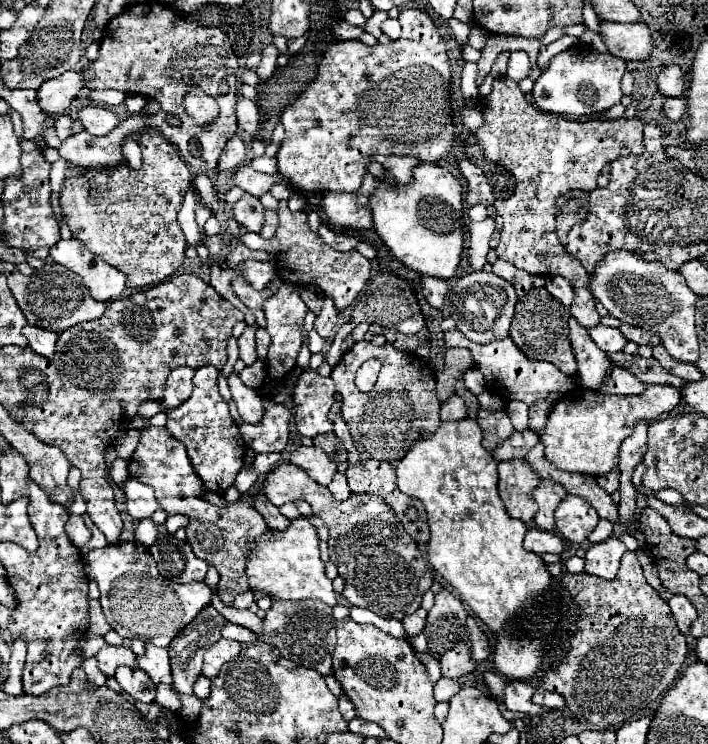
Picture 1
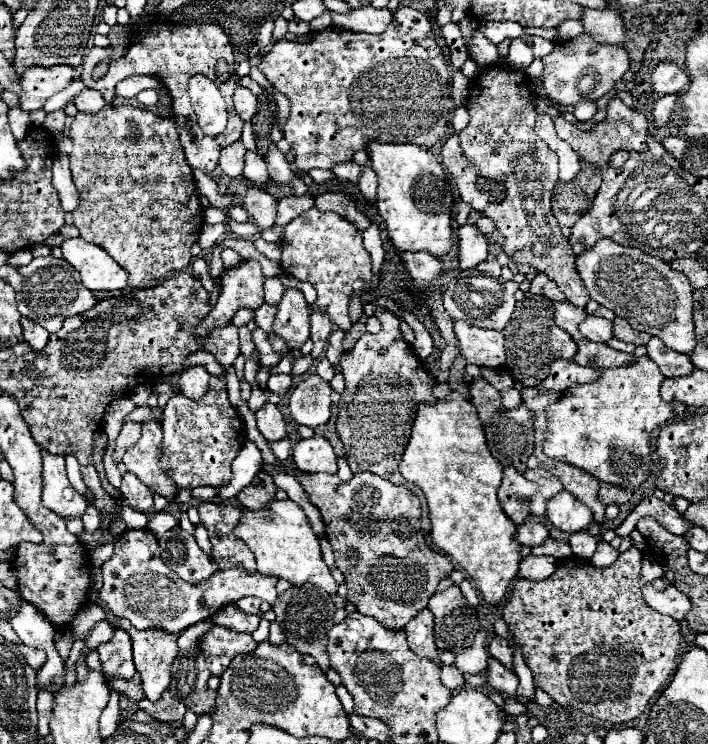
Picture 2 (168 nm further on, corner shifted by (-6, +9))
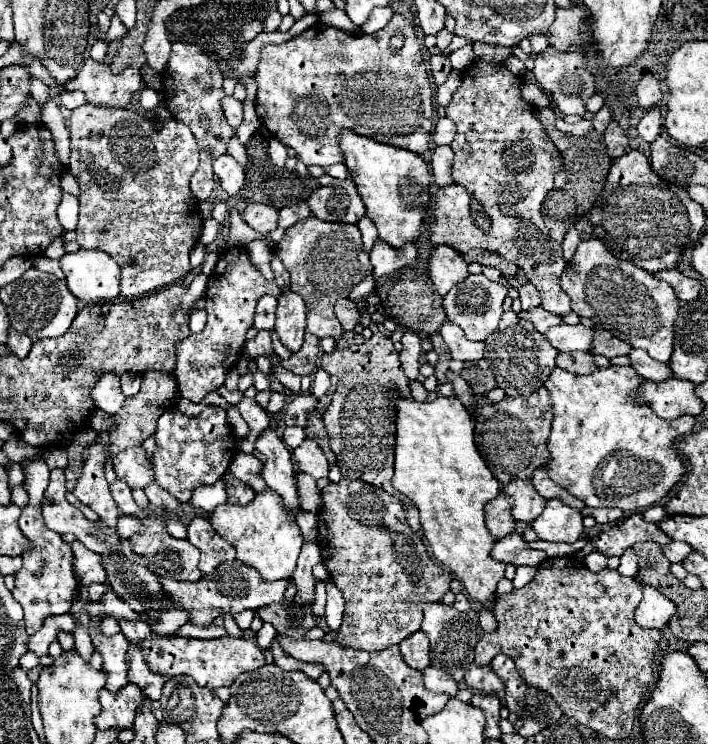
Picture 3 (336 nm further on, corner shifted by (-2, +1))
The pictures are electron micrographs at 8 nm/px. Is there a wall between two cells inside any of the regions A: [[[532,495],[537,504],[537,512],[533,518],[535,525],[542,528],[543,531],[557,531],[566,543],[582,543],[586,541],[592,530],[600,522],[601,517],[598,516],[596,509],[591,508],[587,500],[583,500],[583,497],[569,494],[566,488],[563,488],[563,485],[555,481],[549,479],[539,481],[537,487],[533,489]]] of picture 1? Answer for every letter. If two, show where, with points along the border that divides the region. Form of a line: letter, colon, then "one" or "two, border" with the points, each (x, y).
A: two, border (568, 493), (557, 505), (553, 513), (556, 530)

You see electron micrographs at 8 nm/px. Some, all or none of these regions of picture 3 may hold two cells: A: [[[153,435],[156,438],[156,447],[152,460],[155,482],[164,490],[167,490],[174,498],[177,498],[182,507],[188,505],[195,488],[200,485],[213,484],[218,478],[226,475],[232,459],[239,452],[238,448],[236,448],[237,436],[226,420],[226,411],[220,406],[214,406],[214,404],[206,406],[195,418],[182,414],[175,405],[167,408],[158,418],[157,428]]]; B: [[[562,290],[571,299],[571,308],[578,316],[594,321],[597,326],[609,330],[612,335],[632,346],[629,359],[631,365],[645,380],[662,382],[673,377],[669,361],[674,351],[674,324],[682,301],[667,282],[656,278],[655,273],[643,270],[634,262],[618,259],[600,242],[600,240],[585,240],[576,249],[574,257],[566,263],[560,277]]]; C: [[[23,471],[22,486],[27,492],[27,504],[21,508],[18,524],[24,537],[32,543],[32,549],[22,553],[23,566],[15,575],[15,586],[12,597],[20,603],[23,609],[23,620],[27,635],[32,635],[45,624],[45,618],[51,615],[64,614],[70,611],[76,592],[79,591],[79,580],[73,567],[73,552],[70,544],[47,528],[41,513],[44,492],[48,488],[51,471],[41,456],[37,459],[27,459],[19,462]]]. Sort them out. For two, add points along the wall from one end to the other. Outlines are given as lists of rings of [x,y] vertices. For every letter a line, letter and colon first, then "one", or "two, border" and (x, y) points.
A: one
B: two, border (633, 349), (644, 349), (652, 357), (668, 363)
C: one

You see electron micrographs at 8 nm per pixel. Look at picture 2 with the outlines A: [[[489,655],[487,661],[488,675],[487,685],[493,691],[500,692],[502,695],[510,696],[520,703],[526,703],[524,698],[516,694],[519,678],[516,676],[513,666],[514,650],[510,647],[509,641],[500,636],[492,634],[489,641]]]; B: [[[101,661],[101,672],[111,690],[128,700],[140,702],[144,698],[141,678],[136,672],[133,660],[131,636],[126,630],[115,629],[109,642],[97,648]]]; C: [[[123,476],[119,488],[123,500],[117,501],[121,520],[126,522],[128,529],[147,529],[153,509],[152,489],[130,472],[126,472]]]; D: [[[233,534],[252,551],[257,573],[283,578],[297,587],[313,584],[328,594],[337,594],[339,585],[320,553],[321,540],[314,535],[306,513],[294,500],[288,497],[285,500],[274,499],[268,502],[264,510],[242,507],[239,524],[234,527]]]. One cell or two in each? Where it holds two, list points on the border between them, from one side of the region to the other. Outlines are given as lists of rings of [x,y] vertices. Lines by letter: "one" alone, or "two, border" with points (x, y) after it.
A: two, border (490, 657), (495, 658), (501, 664), (513, 670)
B: two, border (136, 672), (127, 679), (116, 677), (108, 680)
C: two, border (122, 502), (136, 509), (149, 514)
D: one

